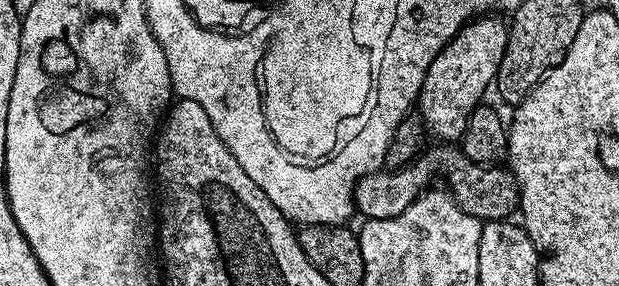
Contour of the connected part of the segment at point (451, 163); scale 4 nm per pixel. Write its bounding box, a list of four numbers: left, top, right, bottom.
[354,143,519,223]

